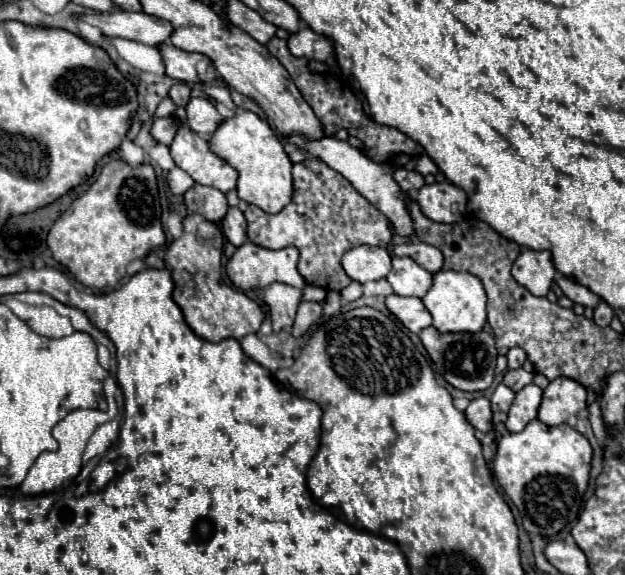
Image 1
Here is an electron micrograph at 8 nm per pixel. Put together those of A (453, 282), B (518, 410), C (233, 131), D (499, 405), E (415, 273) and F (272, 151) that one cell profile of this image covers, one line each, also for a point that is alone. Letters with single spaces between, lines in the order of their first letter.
A
B
C F
D
E

